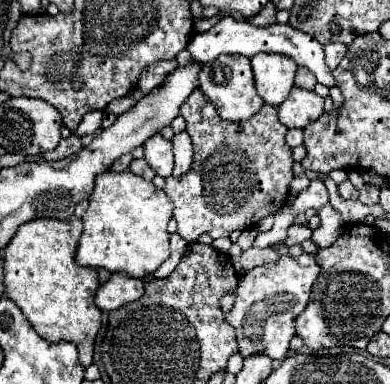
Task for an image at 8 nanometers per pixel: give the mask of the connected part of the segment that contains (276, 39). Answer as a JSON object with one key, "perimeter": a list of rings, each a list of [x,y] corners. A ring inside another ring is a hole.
{"perimeter":[[[225,17],[215,27],[211,27],[207,33],[193,35],[187,43],[187,51],[193,55],[193,59],[197,59],[201,63],[213,61],[221,53],[239,53],[239,55],[247,55],[247,57],[253,57],[255,53],[261,53],[261,51],[281,53],[281,55],[291,57],[297,65],[307,67],[317,77],[317,83],[321,83],[325,87],[335,87],[335,77],[331,75],[331,71],[327,69],[327,65],[323,61],[323,45],[317,43],[317,39],[293,29],[291,25],[275,23],[271,27],[255,27],[247,21],[235,21],[233,17]]]}

